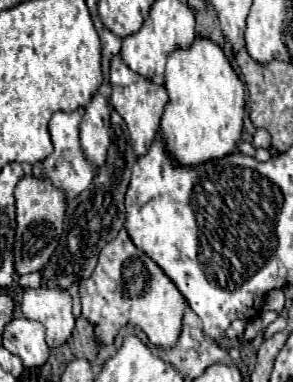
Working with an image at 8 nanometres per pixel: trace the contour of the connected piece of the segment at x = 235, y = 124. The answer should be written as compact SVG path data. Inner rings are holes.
M198 37L188 49L168 55L166 91L168 103L160 123L160 139L176 165L196 167L236 151L242 137L244 85L214 41Z

